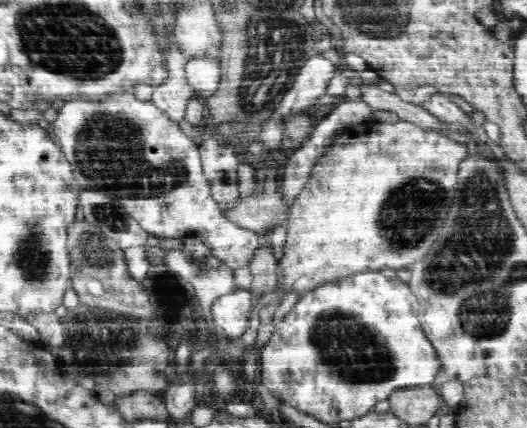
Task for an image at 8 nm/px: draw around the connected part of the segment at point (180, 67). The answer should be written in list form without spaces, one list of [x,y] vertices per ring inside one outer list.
[[[169,36],[169,54],[166,58],[169,76],[163,85],[153,88],[151,100],[176,123],[185,119],[187,104],[195,98],[195,90],[186,81],[187,62],[187,57],[177,46],[175,38]]]

